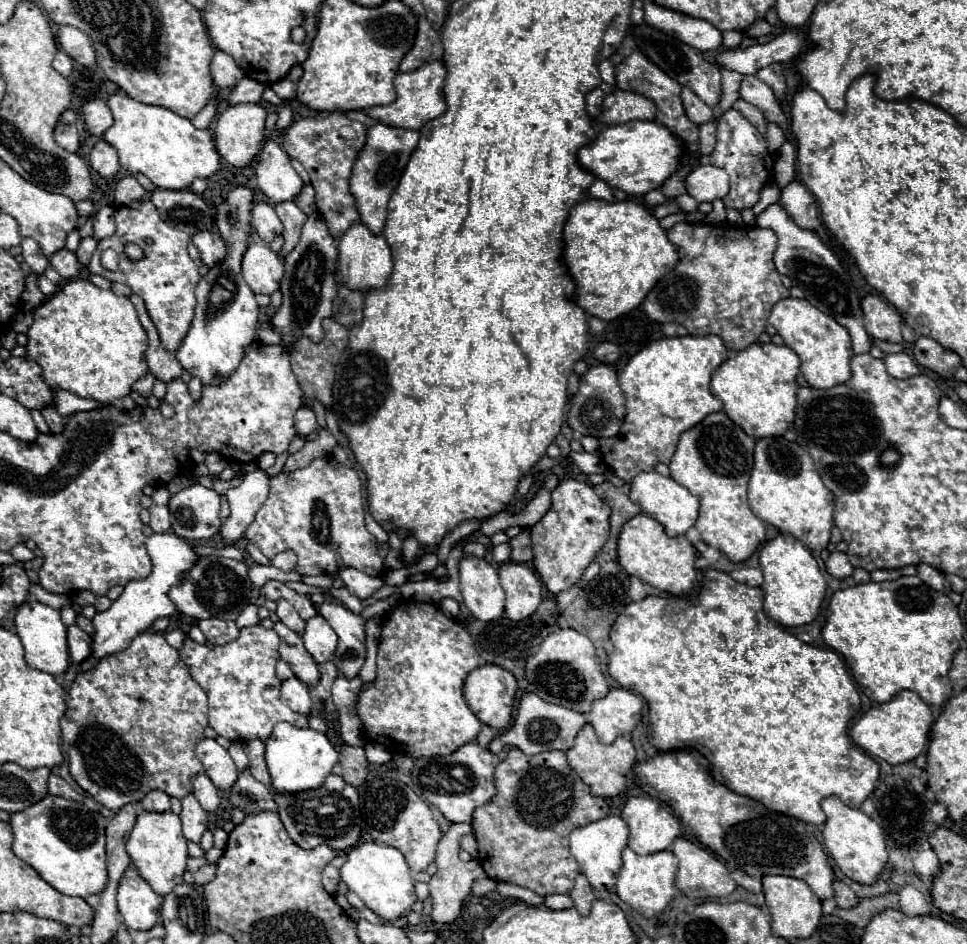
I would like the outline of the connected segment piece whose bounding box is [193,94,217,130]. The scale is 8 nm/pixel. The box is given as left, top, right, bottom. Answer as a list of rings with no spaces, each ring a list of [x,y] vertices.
[[[217,94],[213,96],[211,104],[207,104],[207,108],[203,108],[203,110],[193,118],[193,126],[195,126],[195,128],[201,128],[201,130],[209,128],[211,120],[213,120],[213,116],[215,116],[215,110],[217,110]]]

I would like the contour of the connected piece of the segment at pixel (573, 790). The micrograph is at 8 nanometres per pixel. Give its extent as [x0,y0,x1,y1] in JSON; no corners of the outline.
[473,748,609,896]

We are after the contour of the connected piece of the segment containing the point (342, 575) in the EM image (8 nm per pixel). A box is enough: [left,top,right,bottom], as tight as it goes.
[333,568,383,598]

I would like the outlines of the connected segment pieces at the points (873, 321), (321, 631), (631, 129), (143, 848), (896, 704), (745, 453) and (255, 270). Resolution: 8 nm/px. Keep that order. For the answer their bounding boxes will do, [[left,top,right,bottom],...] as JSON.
[[861,294,901,344],[301,614,337,664],[577,120,681,198],[127,810,187,896],[851,690,933,764],[669,412,765,562],[243,242,283,294]]

